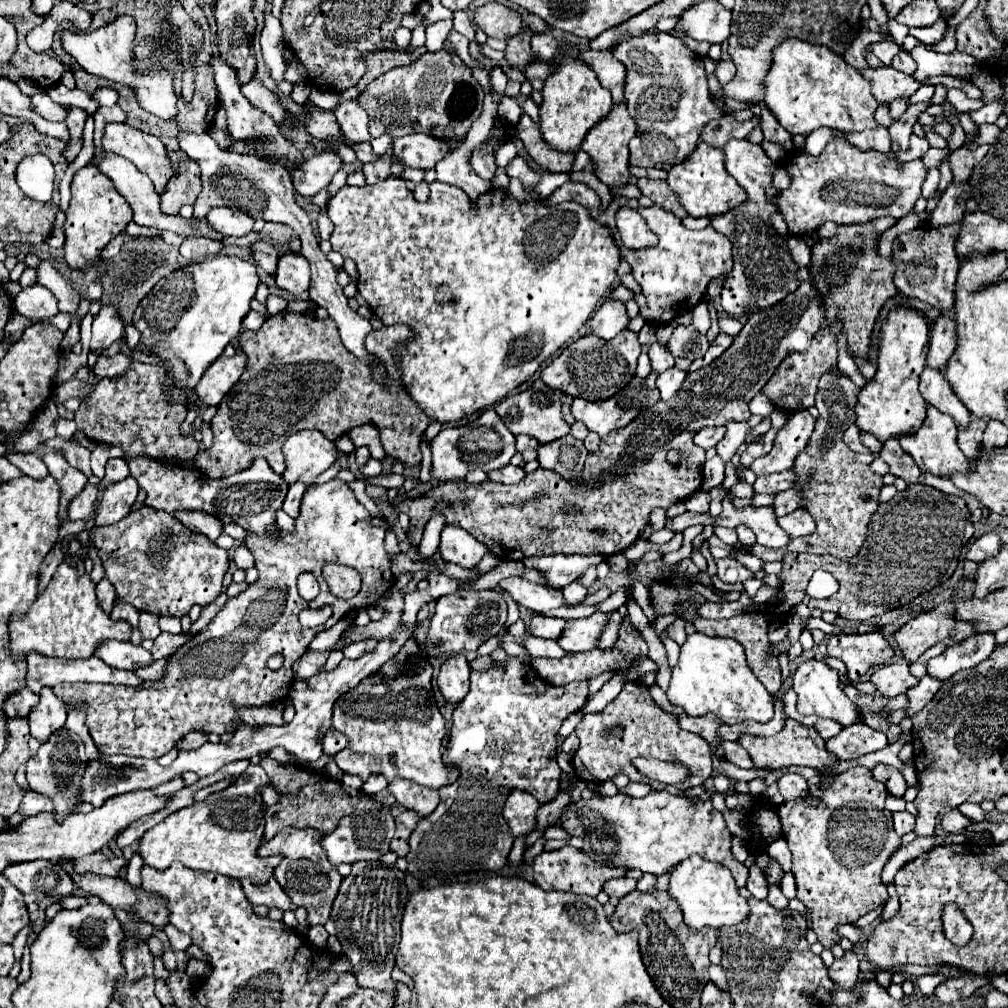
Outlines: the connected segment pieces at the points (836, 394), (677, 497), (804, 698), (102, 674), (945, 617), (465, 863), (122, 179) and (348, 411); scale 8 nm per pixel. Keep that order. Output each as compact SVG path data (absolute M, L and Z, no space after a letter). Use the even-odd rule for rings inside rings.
M836 370L826 372L820 378L816 392L816 408L820 410L820 416L816 420L816 428L812 432L808 448L800 452L794 464L794 470L798 474L798 486L802 488L804 498L810 500L806 510L816 518L818 524L816 532L798 540L790 540L786 548L773 549L756 543L751 547L752 555L764 562L782 561L790 552L832 554L836 558L848 560L856 554L856 550L860 550L860 544L866 536L868 520L878 508L878 492L884 482L880 474L866 468L864 460L872 456L858 456L842 442L842 432L856 420L856 392L858 386Z
M812 278L800 282L794 292L772 308L754 312L720 358L686 376L674 400L660 400L652 412L644 412L630 426L604 436L600 450L588 454L578 484L564 482L556 472L538 468L514 486L492 484L490 480L482 484L468 484L464 480L444 482L422 498L400 502L394 508L410 516L408 536L414 544L420 542L430 516L440 512L446 516L446 522L468 530L500 560L522 560L558 552L616 554L638 540L642 528L650 522L652 508L670 508L700 488L706 454L694 446L692 436L704 426L724 426L728 420L746 422L750 418L748 402L766 386L786 356L808 348L824 320L824 296ZM670 448L682 448L680 466L668 464L666 454ZM564 504L576 504L582 512L578 516L566 516L562 512ZM540 528L552 528L552 534L542 534ZM594 528L604 528L606 534L596 538L592 534Z
M804 660L792 674L792 686L798 694L798 712L804 716L818 714L820 718L832 718L842 726L850 726L858 720L858 706L846 698L838 686L838 672L820 660Z
M30 652L26 662L26 684L36 694L44 684L56 686L60 682L110 682L126 686L136 686L142 682L134 672L110 668L96 656L90 656L88 660L60 660L48 658L40 652Z
M948 602L948 610L934 608L920 612L912 620L908 620L900 630L896 630L894 642L902 650L904 660L914 662L932 644L942 642L948 646L952 644L952 640L960 642L966 636L974 634L974 628L970 624L960 624L958 620L952 620L952 612L952 602Z
M508 658L506 668L500 668L496 662L492 670L472 672L470 692L454 708L450 742L444 752L448 766L458 768L456 782L440 788L438 808L420 818L418 826L410 836L408 872L470 872L470 870L500 870L508 862L508 854L514 842L510 828L502 818L502 806L510 788L520 788L536 796L540 804L552 800L560 788L560 766L556 764L556 734L562 726L562 720L582 710L588 698L588 682L570 682L564 686L552 686L536 676L530 664Z
M104 154L104 160L98 164L98 168L108 176L112 178L112 182L116 184L118 192L126 198L126 202L132 206L134 210L134 222L140 224L140 226L152 226L152 228L158 228L158 230L170 230L174 234L180 234L180 236L190 236L192 232L200 232L200 236L206 236L206 238L214 238L214 240L220 240L222 236L218 232L212 232L212 228L208 228L208 224L204 224L204 220L184 220L184 218L172 218L172 216L166 216L162 210L160 210L160 196L156 196L156 192L152 192L152 180L148 180L148 176L144 176L130 160L124 160L122 156L112 156L112 154Z
M282 312L282 314L270 316L258 332L242 330L240 348L248 356L246 372L242 374L238 384L232 388L232 392L228 392L228 396L224 396L224 400L218 404L218 412L210 422L214 432L212 448L196 454L196 464L210 478L224 478L224 476L242 472L252 466L252 460L256 456L266 458L270 468L276 474L282 474L286 468L284 456L282 456L282 444L294 432L316 428L328 440L336 440L338 436L346 434L350 428L366 422L372 422L380 430L386 456L406 466L420 466L420 460L422 460L420 436L428 428L426 412L412 400L410 392L404 390L404 384L402 386L386 384L384 388L380 388L380 384L372 382L370 368L366 364L360 364L360 360L356 360L356 356L352 356L344 348L344 344L340 344L340 334L336 332L336 324L332 324L332 318L314 320L308 314Z

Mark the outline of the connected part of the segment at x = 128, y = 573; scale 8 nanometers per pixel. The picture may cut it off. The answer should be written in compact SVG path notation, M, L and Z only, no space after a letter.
M142 506L114 526L92 528L92 540L118 598L138 610L180 618L194 604L206 606L222 592L222 578L230 562L228 552L204 534L190 532L176 516L164 510Z

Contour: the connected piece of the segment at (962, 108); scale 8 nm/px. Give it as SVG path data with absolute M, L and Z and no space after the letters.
M954 88L952 90L952 106L958 110L958 112L966 112L966 110L978 110L984 102L982 100L972 100L968 98L962 90Z

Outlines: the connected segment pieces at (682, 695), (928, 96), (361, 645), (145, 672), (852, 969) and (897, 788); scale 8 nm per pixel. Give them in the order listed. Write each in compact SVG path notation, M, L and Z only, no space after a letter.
M702 632L690 634L680 646L680 658L672 668L672 680L666 694L674 706L684 708L690 716L712 712L726 724L744 720L768 722L774 714L774 696L748 668L742 644L732 638L704 636Z
M922 84L922 86L916 90L916 94L910 98L910 102L912 102L912 104L932 102L932 98L934 98L934 88L936 88L936 86L932 86L932 84Z
M360 640L360 642L350 642L346 648L344 648L344 656L346 658L360 658L362 654L366 652L372 652L376 648L376 640Z
M156 660L156 662L152 662L150 666L136 670L136 674L138 674L142 680L160 680L160 678L162 678L162 672L164 672L164 666L166 666L166 660Z
M846 950L842 958L834 960L834 964L828 968L828 974L832 976L832 980L836 984L844 984L844 988L848 988L848 984L854 984L860 972L860 960L856 956L854 950Z
M878 764L878 766L874 766L872 776L874 776L876 780L884 782L886 788L888 788L888 792L894 794L894 796L904 796L906 788L908 788L902 772L896 770L896 768L892 768L892 766L888 766L888 764Z

